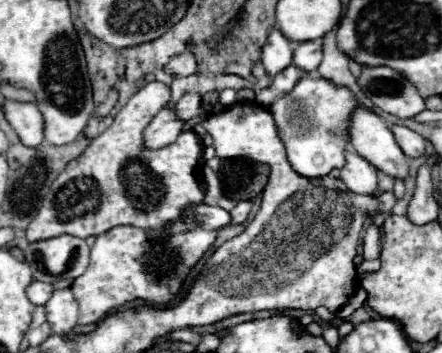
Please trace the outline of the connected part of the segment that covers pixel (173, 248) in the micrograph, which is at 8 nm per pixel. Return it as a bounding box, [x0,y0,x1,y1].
[72,222,216,324]

